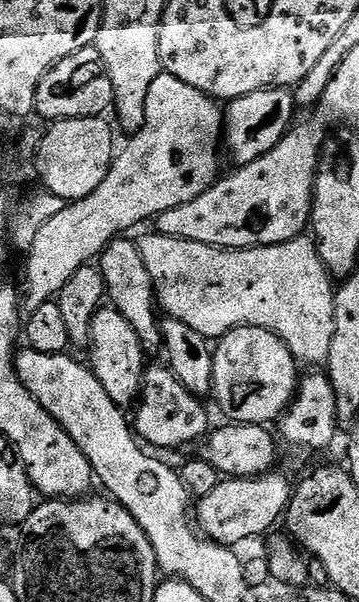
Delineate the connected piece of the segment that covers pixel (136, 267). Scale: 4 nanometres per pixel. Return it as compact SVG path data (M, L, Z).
M131 237L111 240L111 244L104 247L103 252L100 253L97 266L107 286L106 298L110 306L119 310L125 317L125 321L133 325L133 333L137 333L137 341L141 341L144 352L159 353L163 349L163 329L160 316L157 314L155 286L149 277L149 269L145 269L145 261L141 258L138 242L134 238L127 238Z

